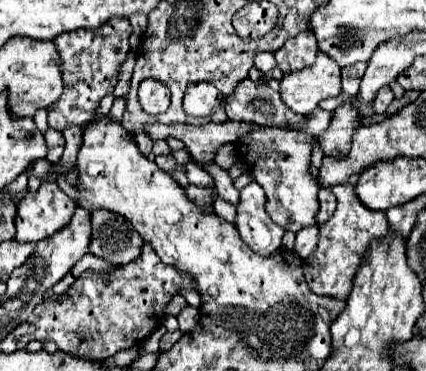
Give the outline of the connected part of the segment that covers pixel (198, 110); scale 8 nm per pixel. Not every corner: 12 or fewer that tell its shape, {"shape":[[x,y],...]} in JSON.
{"shape":[[193,84],[183,108],[189,116],[211,116],[225,98],[213,84]]}

